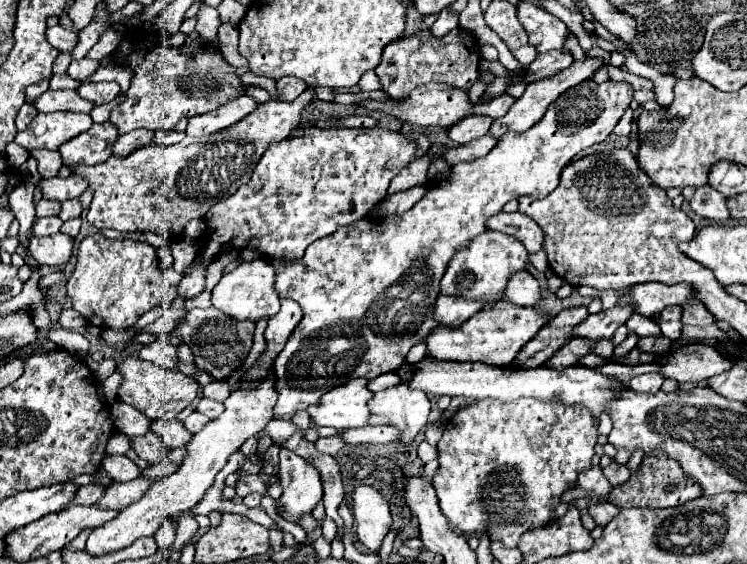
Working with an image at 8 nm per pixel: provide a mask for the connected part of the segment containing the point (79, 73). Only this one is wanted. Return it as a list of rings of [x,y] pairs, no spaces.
[[[82,58],[82,60],[74,60],[70,62],[70,68],[68,68],[68,76],[74,78],[74,80],[80,80],[84,82],[86,78],[90,78],[96,70],[98,70],[98,62],[96,60],[90,60],[90,58]]]

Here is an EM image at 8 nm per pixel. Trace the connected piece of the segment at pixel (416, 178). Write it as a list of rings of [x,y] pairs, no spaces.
[[[426,156],[414,160],[398,176],[394,176],[394,180],[388,188],[388,194],[394,194],[394,192],[406,190],[406,188],[414,188],[414,184],[426,184],[428,182],[428,166],[430,166],[430,160]]]

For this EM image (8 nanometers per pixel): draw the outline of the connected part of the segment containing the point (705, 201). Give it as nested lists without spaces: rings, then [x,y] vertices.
[[[710,186],[698,188],[694,198],[690,200],[690,206],[698,216],[714,220],[718,224],[730,220],[730,210],[726,206],[726,196],[722,196],[720,192],[714,192],[714,188],[710,188]]]

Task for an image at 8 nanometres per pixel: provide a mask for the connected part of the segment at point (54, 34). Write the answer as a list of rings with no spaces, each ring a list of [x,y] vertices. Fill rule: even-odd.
[[[54,26],[46,30],[46,38],[50,40],[50,44],[54,48],[58,48],[60,52],[70,52],[78,46],[78,34],[72,30],[66,30],[62,26]]]

